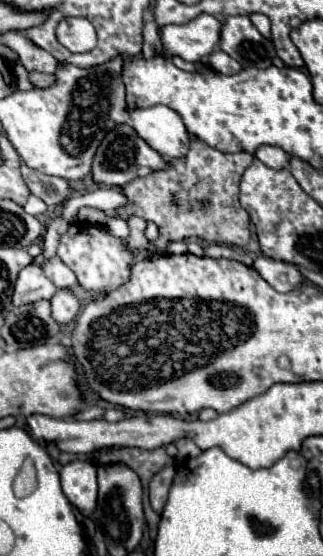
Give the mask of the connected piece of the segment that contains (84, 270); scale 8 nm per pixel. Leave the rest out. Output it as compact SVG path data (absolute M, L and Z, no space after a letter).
M75 222L61 236L57 256L75 272L79 284L87 292L111 294L113 290L117 290L119 286L123 286L131 278L131 266L137 258L137 252L129 250L127 242L123 238L113 236L103 226L93 226L87 222Z

